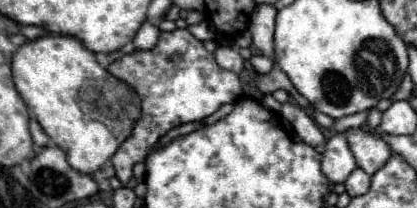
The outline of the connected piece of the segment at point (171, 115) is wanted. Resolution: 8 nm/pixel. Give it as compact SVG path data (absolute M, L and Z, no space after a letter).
M187 29L161 33L159 43L151 51L133 51L109 65L109 73L129 83L141 99L141 119L133 133L113 155L117 177L123 185L133 177L133 165L145 161L151 147L169 129L191 121L203 121L215 113L223 103L235 103L241 97L241 79L225 69L219 69L215 57L207 53L203 43Z

